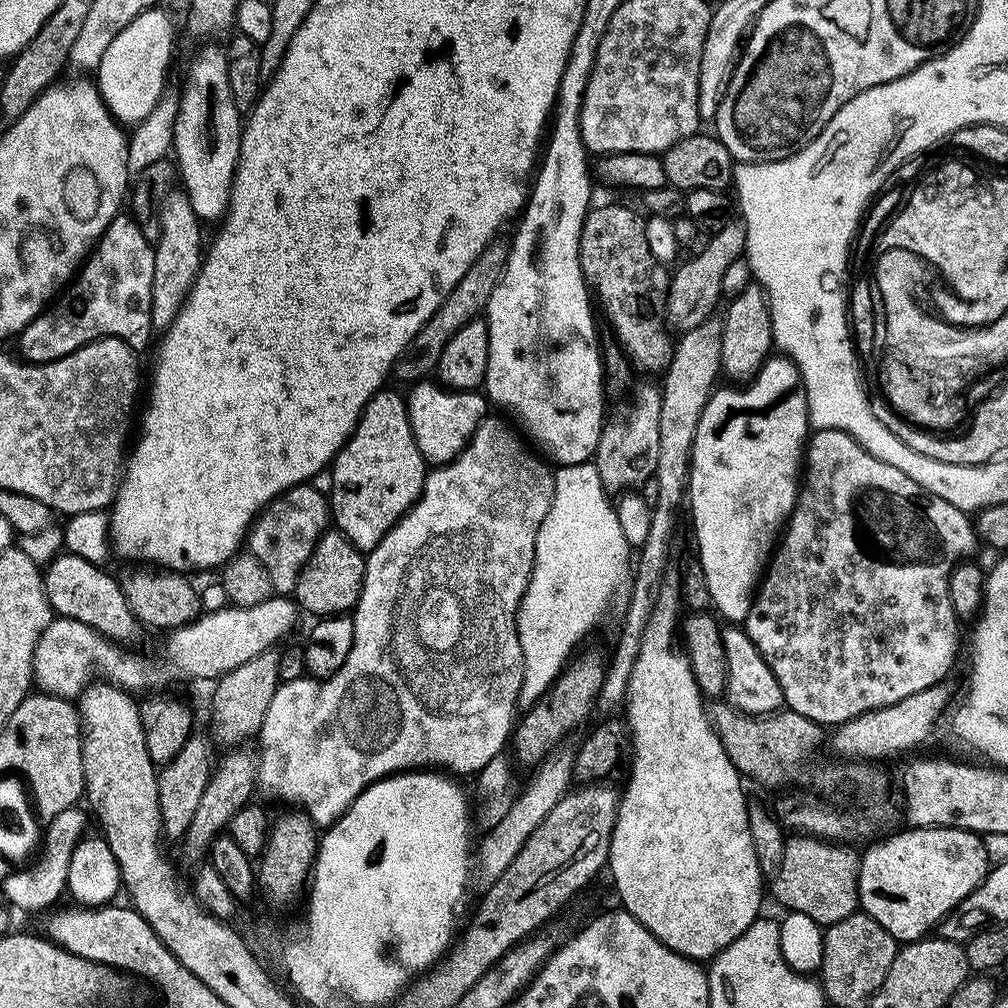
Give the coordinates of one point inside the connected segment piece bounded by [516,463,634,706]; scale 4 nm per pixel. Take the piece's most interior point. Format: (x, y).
(574, 581)

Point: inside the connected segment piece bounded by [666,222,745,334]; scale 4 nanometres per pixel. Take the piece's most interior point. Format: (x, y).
(692, 290)

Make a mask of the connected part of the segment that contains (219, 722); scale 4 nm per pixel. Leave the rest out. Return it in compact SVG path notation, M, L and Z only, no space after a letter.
M274 650L262 652L219 677L212 696L212 738L215 745L234 748L243 745L247 736L259 735L266 709L270 706L279 683L280 656Z

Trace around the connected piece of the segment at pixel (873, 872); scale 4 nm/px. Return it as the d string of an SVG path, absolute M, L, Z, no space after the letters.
M908 828L897 836L877 839L863 849L857 874L859 907L880 924L893 941L921 939L937 927L950 912L956 911L966 897L984 881L990 867L988 852L979 835L964 828Z

